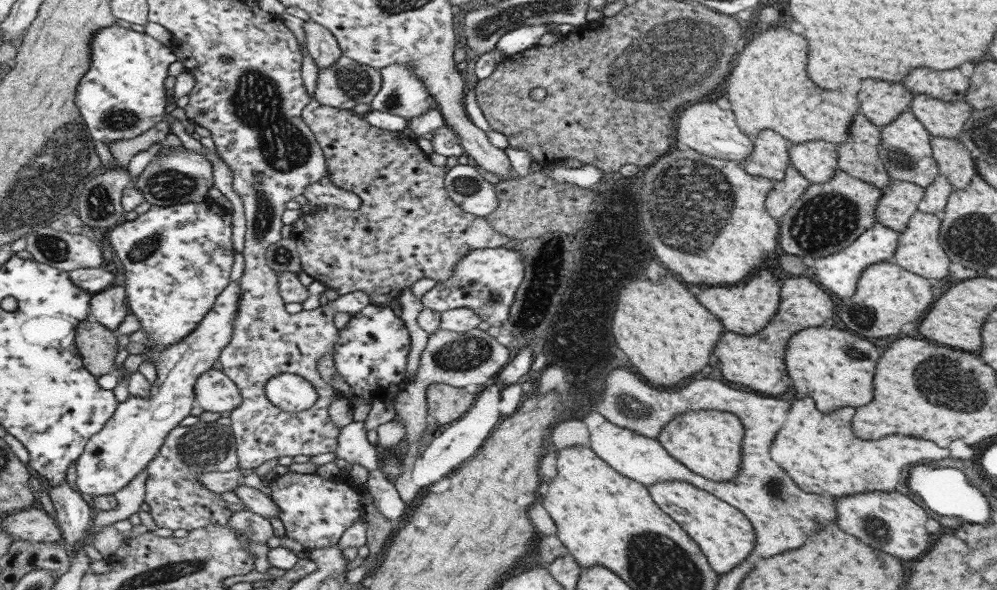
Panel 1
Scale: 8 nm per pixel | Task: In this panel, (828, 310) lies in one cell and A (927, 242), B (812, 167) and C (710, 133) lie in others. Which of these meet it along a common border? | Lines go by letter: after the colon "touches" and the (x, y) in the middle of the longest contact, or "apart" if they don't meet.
A: apart
B: apart
C: apart

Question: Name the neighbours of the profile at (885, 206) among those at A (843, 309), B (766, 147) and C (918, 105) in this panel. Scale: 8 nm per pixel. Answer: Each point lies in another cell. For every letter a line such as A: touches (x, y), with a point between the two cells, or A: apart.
A: apart
B: apart
C: apart

